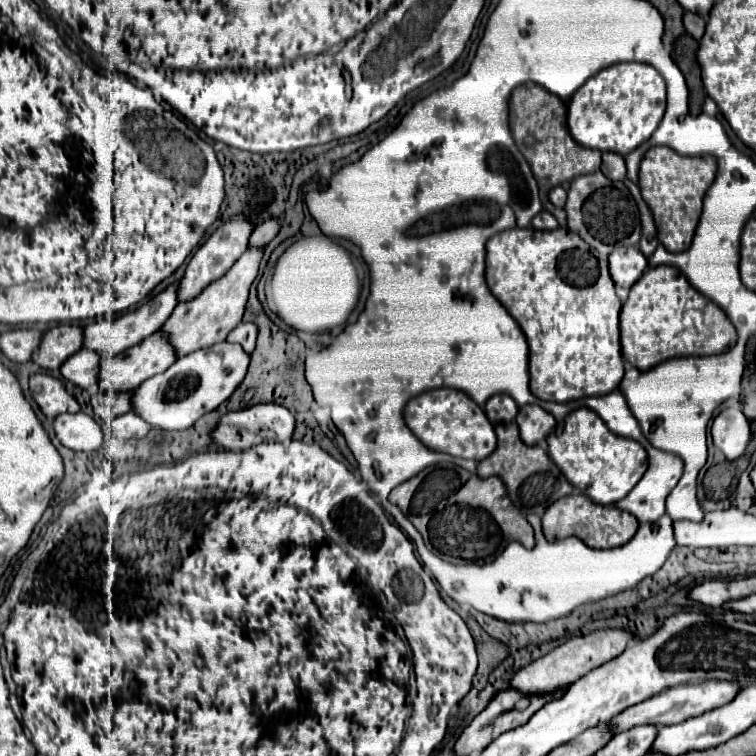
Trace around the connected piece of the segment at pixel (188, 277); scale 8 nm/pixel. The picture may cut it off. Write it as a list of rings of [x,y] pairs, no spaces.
[[[242,216],[230,218],[230,220],[226,222],[226,226],[222,224],[222,226],[202,244],[202,248],[196,250],[196,254],[194,254],[192,260],[190,260],[190,264],[186,266],[186,274],[184,274],[184,278],[182,278],[180,284],[178,284],[178,302],[188,302],[188,300],[196,298],[196,296],[202,292],[202,288],[206,288],[210,282],[222,278],[222,276],[230,270],[230,266],[246,252],[246,248],[248,248],[248,238],[250,238],[250,234],[252,234],[252,228],[254,228],[254,226],[250,226],[250,222],[248,222],[246,218],[242,218]]]

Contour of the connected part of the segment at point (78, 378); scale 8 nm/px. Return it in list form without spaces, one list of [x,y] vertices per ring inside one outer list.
[[[78,350],[76,354],[72,354],[62,366],[60,366],[60,374],[64,380],[72,382],[78,388],[90,390],[96,386],[96,374],[98,374],[98,364],[100,364],[100,354],[92,352],[92,350]]]

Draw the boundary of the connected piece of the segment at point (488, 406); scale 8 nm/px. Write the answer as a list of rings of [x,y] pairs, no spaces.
[[[494,394],[484,404],[484,410],[486,410],[486,416],[490,418],[492,424],[496,424],[496,422],[510,422],[518,414],[518,406],[508,394]]]

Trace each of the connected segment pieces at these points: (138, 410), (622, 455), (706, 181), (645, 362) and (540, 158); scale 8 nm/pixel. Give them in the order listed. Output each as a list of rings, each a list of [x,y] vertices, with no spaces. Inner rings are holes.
[[[220,342],[206,350],[196,350],[186,358],[176,360],[166,372],[146,380],[132,394],[132,412],[152,428],[186,430],[200,416],[216,410],[226,402],[246,376],[250,356],[238,344]]]
[[[578,408],[570,412],[546,438],[550,460],[562,470],[566,480],[582,490],[598,504],[614,504],[622,500],[642,478],[648,468],[646,450],[630,440],[612,434],[596,412],[590,408]]]
[[[666,146],[650,148],[640,164],[640,192],[644,202],[648,204],[656,230],[658,240],[672,252],[684,252],[694,236],[696,224],[702,214],[702,200],[706,190],[716,178],[716,160],[712,156],[680,156]]]
[[[656,266],[642,274],[642,278],[630,288],[628,300],[620,310],[620,344],[622,356],[638,370],[648,370],[662,360],[678,358],[678,356],[710,356],[726,352],[736,344],[736,328],[728,320],[728,316],[706,296],[702,296],[686,276],[674,266]]]
[[[526,82],[512,90],[508,100],[508,118],[510,130],[514,136],[516,146],[524,154],[526,162],[532,168],[532,174],[540,186],[540,194],[546,200],[546,192],[562,182],[570,182],[580,174],[592,174],[600,170],[600,152],[584,148],[576,144],[566,126],[566,104],[546,92],[542,86],[534,82]]]

